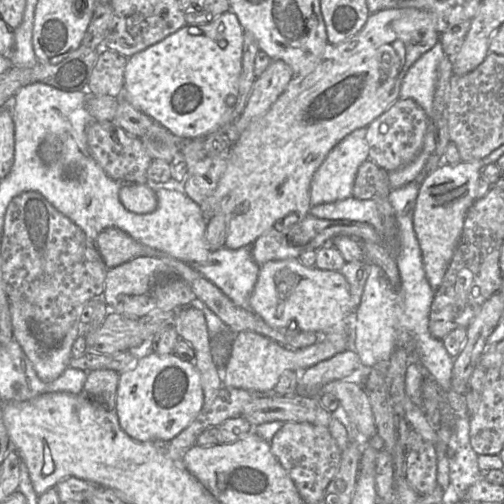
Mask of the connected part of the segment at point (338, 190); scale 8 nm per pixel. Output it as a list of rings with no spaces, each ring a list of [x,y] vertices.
[[[366,128],[356,129],[339,142],[326,156],[313,175],[310,186],[311,207],[352,197],[353,184],[359,166],[369,159]]]

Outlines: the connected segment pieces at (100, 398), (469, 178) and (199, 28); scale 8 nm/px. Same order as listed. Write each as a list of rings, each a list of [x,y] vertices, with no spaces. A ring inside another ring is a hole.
[[[109,369],[90,371],[82,393],[106,410],[115,411],[119,375],[117,371]]]
[[[461,160],[458,164],[443,162],[419,183],[413,227],[420,245],[426,277],[434,290],[440,286],[459,244],[465,217],[477,199],[478,180],[484,167],[482,160]]]
[[[228,10],[205,24],[185,25],[163,40],[128,58],[124,71],[124,92],[126,94],[127,101],[129,101],[135,108],[151,117],[154,121],[166,127],[179,138],[192,139],[210,134],[217,129],[225,129],[222,128],[222,117],[226,109],[229,108],[226,104],[226,98],[230,94],[237,97],[239,92],[239,78],[242,71],[243,41],[244,29],[242,28],[237,15],[231,10]]]

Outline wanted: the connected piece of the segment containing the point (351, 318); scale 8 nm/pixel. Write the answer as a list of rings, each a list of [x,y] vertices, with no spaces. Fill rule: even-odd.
[[[299,259],[268,261],[259,268],[249,305],[250,310],[277,329],[297,323],[301,331],[319,335],[348,333],[348,349],[355,351],[355,313],[350,312],[350,285],[340,271],[306,267]]]

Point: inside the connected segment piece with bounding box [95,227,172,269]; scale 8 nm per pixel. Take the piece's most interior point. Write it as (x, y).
(115, 246)

